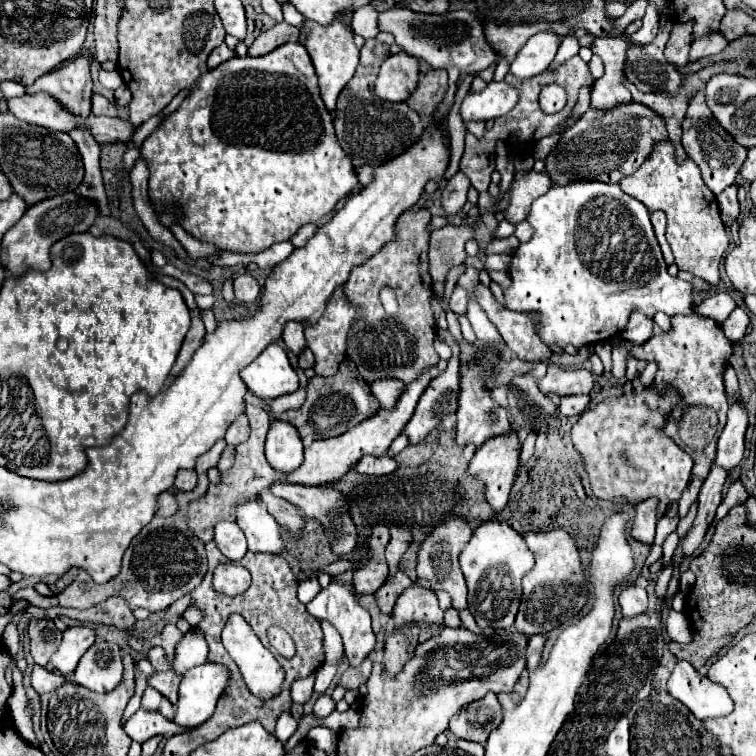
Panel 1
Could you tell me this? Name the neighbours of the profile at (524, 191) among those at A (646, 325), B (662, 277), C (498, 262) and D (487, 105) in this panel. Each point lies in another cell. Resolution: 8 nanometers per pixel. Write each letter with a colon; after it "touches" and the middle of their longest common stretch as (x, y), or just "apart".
A: apart
B: touches (535, 199)
C: apart
D: apart

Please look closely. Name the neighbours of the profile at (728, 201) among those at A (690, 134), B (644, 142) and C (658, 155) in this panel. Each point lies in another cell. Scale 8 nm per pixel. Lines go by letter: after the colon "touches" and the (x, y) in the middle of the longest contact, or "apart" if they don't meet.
A: touches (724, 189)
B: apart
C: touches (720, 214)

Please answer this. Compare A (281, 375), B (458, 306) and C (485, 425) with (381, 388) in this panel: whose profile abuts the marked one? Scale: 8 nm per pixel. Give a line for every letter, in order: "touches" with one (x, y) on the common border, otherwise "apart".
A: apart
B: apart
C: apart

